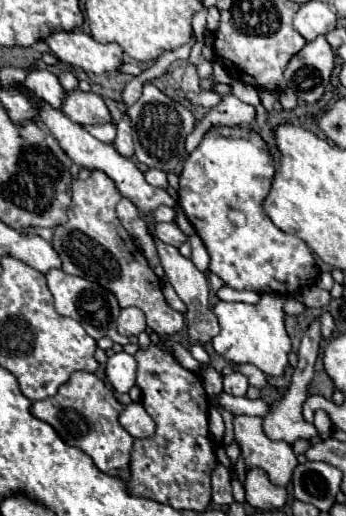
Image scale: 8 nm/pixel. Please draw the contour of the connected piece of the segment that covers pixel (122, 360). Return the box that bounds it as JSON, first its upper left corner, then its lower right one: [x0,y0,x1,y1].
[105,351,137,393]

